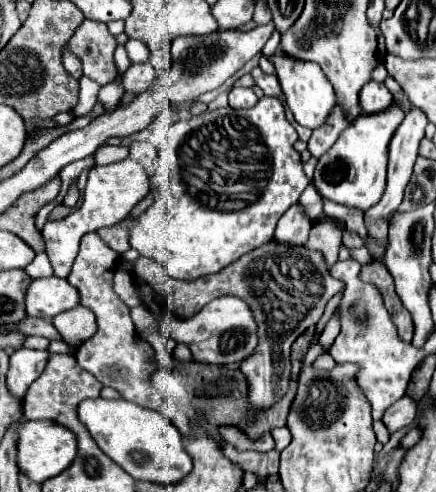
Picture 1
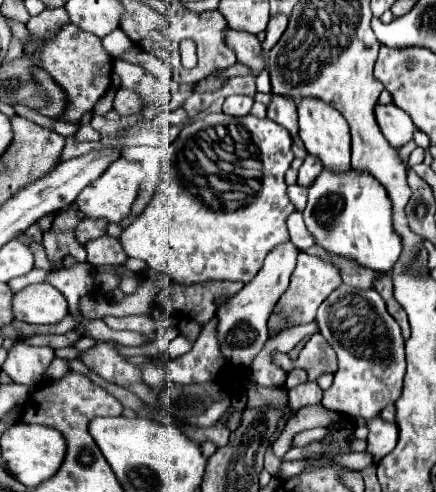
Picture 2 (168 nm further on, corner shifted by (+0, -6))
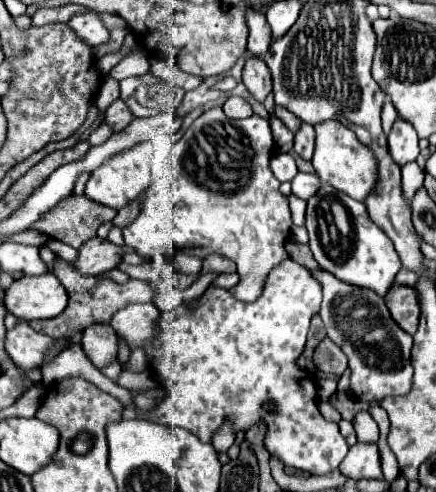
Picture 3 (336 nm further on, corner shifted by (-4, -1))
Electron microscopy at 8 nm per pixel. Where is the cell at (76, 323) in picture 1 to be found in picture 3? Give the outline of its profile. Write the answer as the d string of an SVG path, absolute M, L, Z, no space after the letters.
M54 239L46 241L44 245L46 245L56 257L60 257L60 259L64 259L64 261L76 259L76 249L74 249L74 247L68 247L68 245L64 245L64 243L60 243L60 241L54 241Z

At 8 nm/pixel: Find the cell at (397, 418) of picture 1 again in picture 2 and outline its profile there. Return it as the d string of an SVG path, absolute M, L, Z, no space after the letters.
M372 418L368 422L368 428L368 452L374 454L374 462L378 464L396 446L398 428L396 422L386 422L382 418Z

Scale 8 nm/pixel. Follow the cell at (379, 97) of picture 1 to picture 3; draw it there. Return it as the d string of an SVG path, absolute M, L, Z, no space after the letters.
M400 117L396 119L392 133L388 135L388 153L398 167L404 167L406 163L416 161L420 153L416 131L412 129L410 123L402 121Z

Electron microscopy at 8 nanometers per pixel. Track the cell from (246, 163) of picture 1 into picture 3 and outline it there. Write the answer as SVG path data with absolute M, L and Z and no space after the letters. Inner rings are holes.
M214 107L214 109L206 111L206 113L202 113L202 115L190 125L190 129L184 133L184 137L174 143L174 149L170 151L170 157L168 157L170 163L166 165L164 175L154 177L154 181L152 181L150 187L146 189L144 199L142 199L142 211L140 211L140 215L136 217L136 221L134 221L132 225L128 225L126 229L122 229L124 243L130 245L130 247L134 247L136 253L142 255L146 261L156 261L156 259L162 259L162 257L170 257L176 249L188 249L190 245L192 245L192 253L194 253L196 257L200 257L200 259L204 259L204 257L210 255L210 253L222 255L222 257L226 257L226 259L232 259L232 261L238 265L240 283L238 283L236 287L229 289L230 293L241 301L254 301L254 299L260 295L260 291L262 291L262 287L264 287L264 279L266 279L266 275L270 273L270 269L276 267L278 263L282 263L284 259L288 259L288 255L286 255L286 251L284 251L284 239L288 237L290 227L292 227L290 209L288 209L288 199L280 193L280 183L274 179L274 175L270 173L270 167L268 167L268 161L270 161L272 153L274 153L274 137L272 137L272 131L270 131L268 121L264 121L262 117L252 115L252 117L246 117L246 119L230 119L230 117L224 115L224 111L222 111L220 107ZM210 153L216 155L216 159L214 159L212 165L208 163L208 155L210 155Z

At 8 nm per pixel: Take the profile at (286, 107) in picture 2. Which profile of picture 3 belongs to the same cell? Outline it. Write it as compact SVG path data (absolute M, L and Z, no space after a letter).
M302 123L302 129L296 133L296 143L294 143L294 151L304 159L304 161L312 161L312 151L314 151L314 127Z

